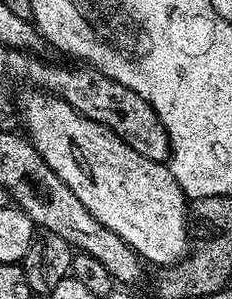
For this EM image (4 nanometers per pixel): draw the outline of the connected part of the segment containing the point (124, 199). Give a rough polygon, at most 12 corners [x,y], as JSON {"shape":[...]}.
{"shape":[[43,90],[23,131],[102,226],[155,266],[190,251],[171,167]]}

